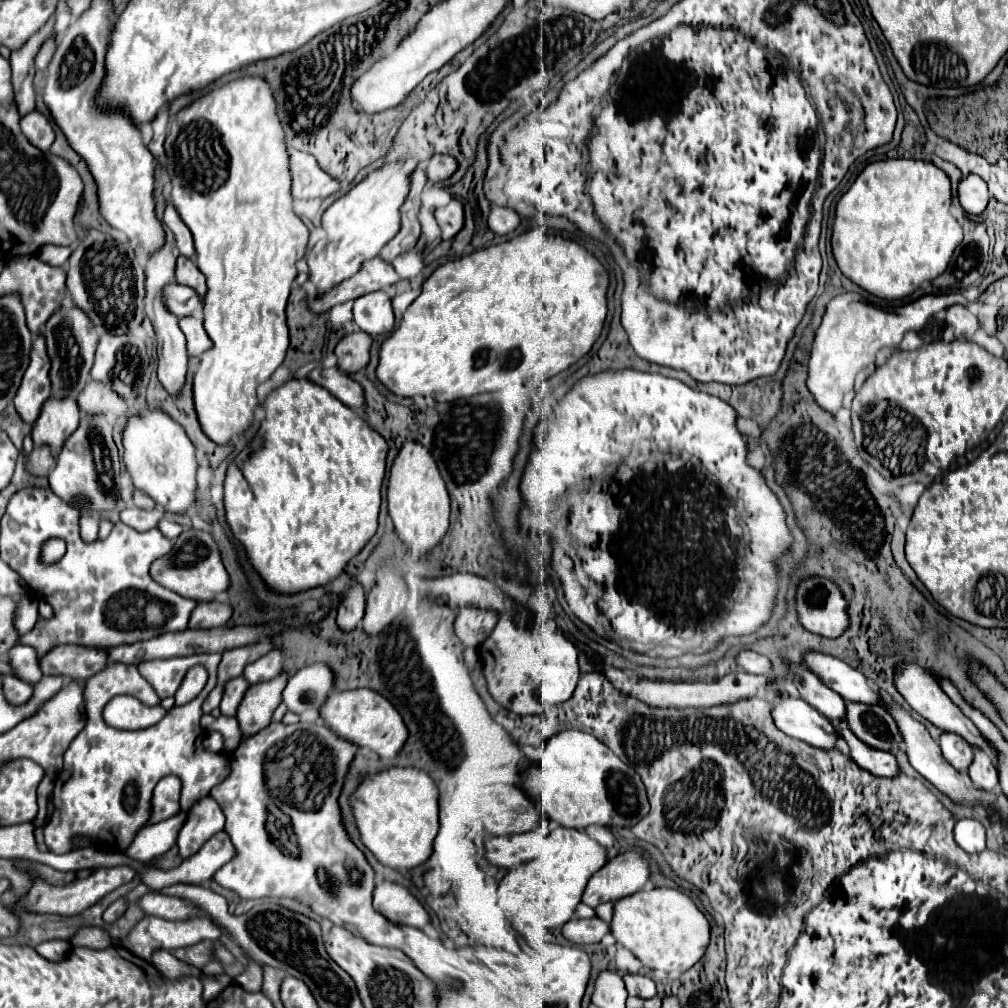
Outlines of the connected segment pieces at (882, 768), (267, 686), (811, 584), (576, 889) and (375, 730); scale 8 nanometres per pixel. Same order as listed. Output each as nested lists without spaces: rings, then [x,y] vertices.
[[[840,722],[840,726],[838,726],[836,730],[838,730],[838,734],[848,742],[848,746],[850,746],[850,756],[852,756],[852,760],[854,760],[858,766],[866,768],[866,770],[872,772],[874,776],[886,776],[886,778],[898,776],[900,768],[898,768],[898,762],[896,762],[896,758],[894,758],[894,754],[876,750],[876,748],[870,748],[868,744],[862,744],[862,740],[858,740],[858,738],[850,732],[850,728],[848,728],[846,722]]]
[[[280,674],[274,680],[248,688],[238,708],[238,722],[244,736],[252,736],[272,722],[272,714],[282,702],[282,688],[286,686],[286,680],[288,674]]]
[[[808,578],[796,594],[800,622],[814,634],[836,638],[848,626],[846,600],[842,592],[826,578]]]
[[[556,828],[544,839],[545,842],[540,848],[540,854],[536,858],[532,858],[529,862],[522,862],[516,868],[502,868],[505,871],[510,870],[510,872],[506,874],[506,878],[502,880],[500,890],[498,890],[498,906],[504,910],[504,914],[510,920],[510,924],[520,934],[524,932],[522,936],[528,942],[530,940],[534,942],[534,932],[536,930],[548,930],[548,928],[562,926],[574,916],[574,910],[576,910],[576,906],[578,906],[578,902],[582,898],[582,892],[586,888],[588,878],[596,870],[600,870],[604,866],[604,862],[606,862],[606,848],[600,846],[596,840],[588,838],[586,834],[580,834],[574,828]]]
[[[368,688],[330,694],[326,704],[320,708],[320,716],[338,738],[350,740],[356,746],[366,746],[386,760],[392,760],[408,738],[408,730],[402,716],[398,716],[398,710],[384,696]]]

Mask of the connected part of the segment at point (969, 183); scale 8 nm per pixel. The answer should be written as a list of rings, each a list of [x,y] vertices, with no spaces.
[[[966,176],[962,178],[960,186],[958,186],[958,198],[962,208],[968,214],[980,216],[990,200],[990,192],[986,188],[986,182],[982,182],[978,176]]]

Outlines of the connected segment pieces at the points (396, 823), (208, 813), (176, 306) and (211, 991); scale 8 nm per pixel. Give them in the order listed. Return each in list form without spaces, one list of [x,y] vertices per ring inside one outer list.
[[[392,766],[366,774],[352,792],[350,806],[364,846],[380,864],[410,870],[426,862],[432,854],[432,842],[438,834],[438,788],[424,770]]]
[[[206,796],[188,812],[188,820],[178,836],[180,856],[188,858],[196,854],[206,840],[210,840],[216,832],[224,830],[224,816],[220,804]]]
[[[170,284],[164,290],[164,302],[172,314],[182,318],[182,316],[190,316],[194,312],[202,312],[204,298],[198,296],[198,292],[194,292],[192,288],[186,288],[182,284]]]
[[[221,974],[218,978],[202,976],[202,982],[204,982],[203,999],[208,1002],[214,1000],[226,987],[233,983],[233,980],[228,975]]]

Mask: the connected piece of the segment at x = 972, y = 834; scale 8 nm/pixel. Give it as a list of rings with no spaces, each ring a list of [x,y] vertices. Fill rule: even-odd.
[[[964,818],[956,822],[954,838],[960,848],[966,852],[982,852],[986,850],[986,830],[984,826],[974,818]]]

